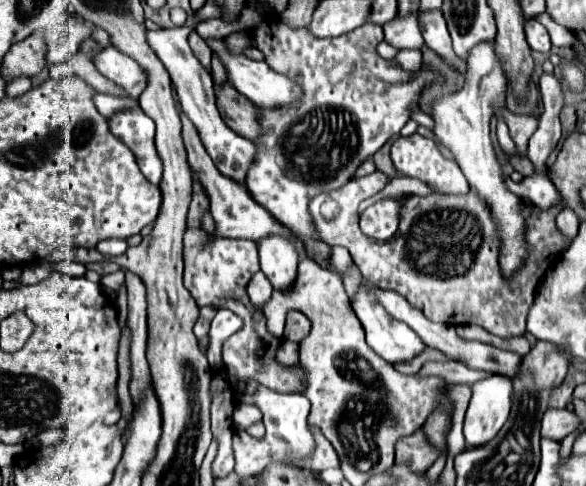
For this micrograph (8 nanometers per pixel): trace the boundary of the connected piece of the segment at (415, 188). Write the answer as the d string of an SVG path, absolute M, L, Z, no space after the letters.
M395 176L391 181L379 192L378 194L364 200L358 209L358 215L360 216L367 208L367 202L371 203L371 199L374 199L374 203L385 196L397 196L397 194L417 194L417 196L427 196L431 194L431 190L419 182L419 180L409 180L409 178L401 178L401 176Z

